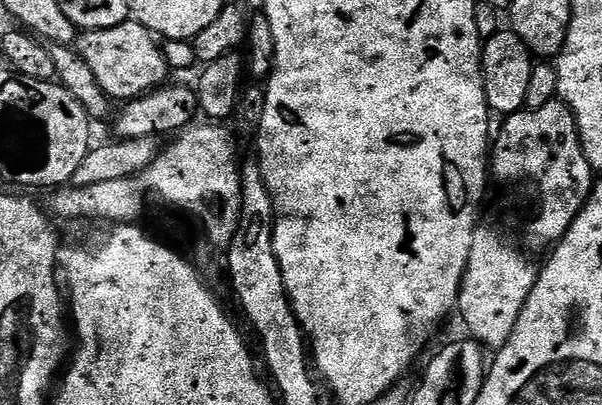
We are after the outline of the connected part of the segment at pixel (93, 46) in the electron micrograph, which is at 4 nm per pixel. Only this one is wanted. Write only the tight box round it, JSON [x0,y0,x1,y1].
[76,18,172,102]

